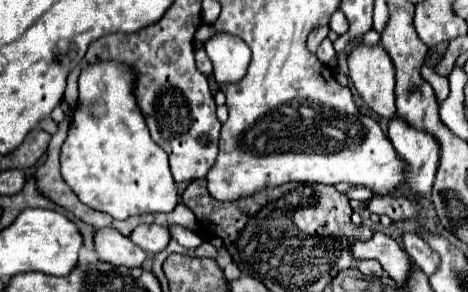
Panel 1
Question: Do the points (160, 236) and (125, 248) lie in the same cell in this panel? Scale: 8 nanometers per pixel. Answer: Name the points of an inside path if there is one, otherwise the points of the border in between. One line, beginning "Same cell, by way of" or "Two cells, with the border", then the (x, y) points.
Two cells, with the border (130, 237), (131, 241), (133, 241), (135, 245), (141, 247), (141, 249), (143, 251), (146, 251), (148, 254)

